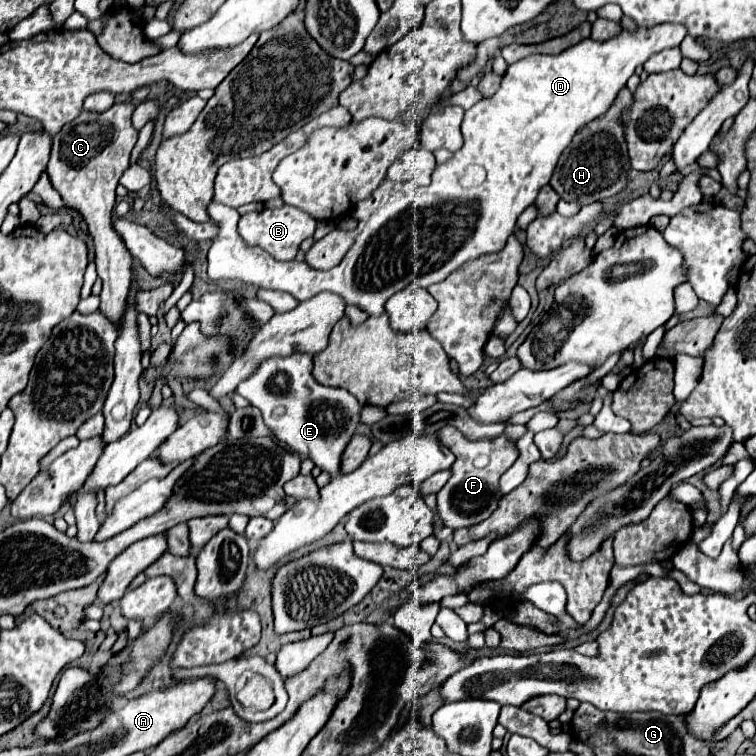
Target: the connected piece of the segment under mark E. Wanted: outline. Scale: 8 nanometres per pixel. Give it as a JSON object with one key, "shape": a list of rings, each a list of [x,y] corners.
{"shape":[[[290,354],[288,358],[268,358],[264,362],[260,362],[260,368],[256,368],[244,382],[240,382],[236,392],[262,412],[266,426],[274,432],[274,436],[280,442],[288,444],[288,448],[292,448],[300,456],[308,456],[310,460],[314,460],[316,466],[320,466],[326,472],[340,470],[340,454],[344,452],[348,440],[352,438],[356,426],[360,424],[358,416],[360,416],[362,406],[346,390],[320,386],[312,376],[312,356]]]}

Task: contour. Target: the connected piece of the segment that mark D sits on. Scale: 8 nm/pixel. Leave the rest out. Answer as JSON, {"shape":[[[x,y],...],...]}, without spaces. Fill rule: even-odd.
{"shape":[[[660,24],[652,28],[636,26],[634,30],[622,30],[616,38],[604,42],[586,38],[576,46],[564,50],[562,54],[534,54],[512,64],[502,76],[500,90],[494,96],[484,98],[476,106],[466,110],[462,120],[464,146],[458,152],[454,152],[450,160],[436,166],[430,186],[408,190],[408,182],[396,184],[392,188],[390,200],[366,220],[364,228],[356,236],[344,260],[332,270],[314,270],[306,262],[296,260],[280,262],[274,260],[262,248],[248,246],[238,234],[238,210],[218,202],[210,202],[208,216],[210,222],[218,226],[218,234],[216,238],[212,238],[210,246],[210,280],[242,280],[258,288],[288,292],[298,300],[308,300],[318,292],[330,290],[334,294],[340,294],[346,300],[346,304],[360,306],[370,316],[380,316],[384,312],[386,300],[392,294],[404,290],[420,276],[426,274],[426,286],[430,286],[442,282],[450,272],[460,268],[464,262],[476,260],[482,254],[502,250],[508,236],[514,234],[516,218],[536,200],[538,190],[548,184],[552,170],[556,168],[556,162],[560,158],[560,152],[572,142],[574,134],[592,118],[602,116],[610,108],[618,90],[626,86],[626,80],[634,74],[636,66],[642,66],[652,54],[664,48],[680,46],[684,36],[686,30],[680,24]]]}

